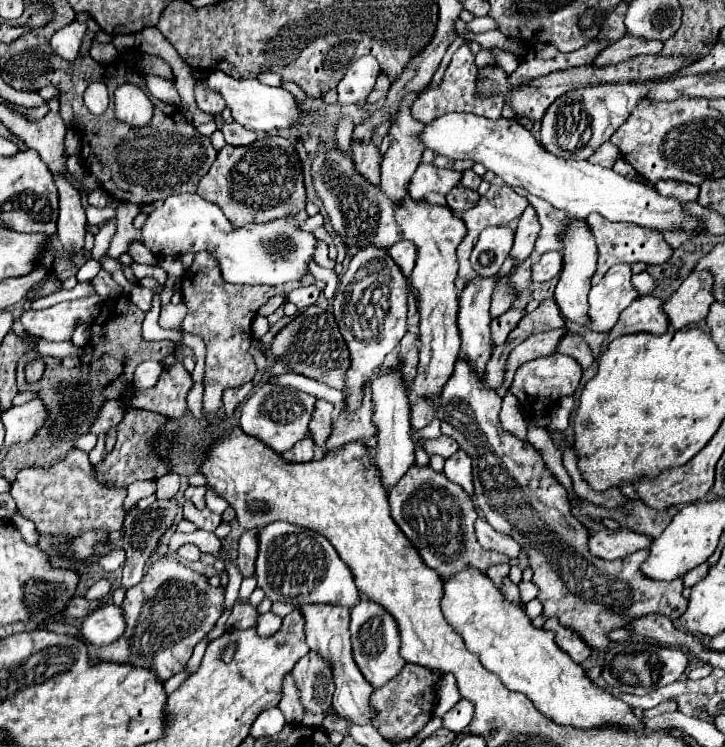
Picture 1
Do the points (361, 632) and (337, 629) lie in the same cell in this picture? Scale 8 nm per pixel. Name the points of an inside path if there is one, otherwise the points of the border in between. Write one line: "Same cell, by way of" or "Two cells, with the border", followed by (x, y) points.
Two cells, with the border (351, 608), (349, 630), (354, 661), (356, 661), (356, 665), (358, 665), (362, 675), (375, 688)

